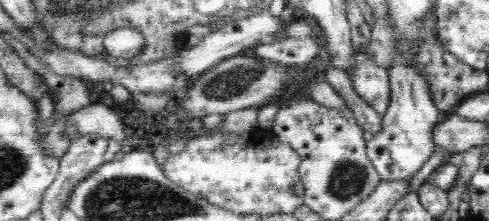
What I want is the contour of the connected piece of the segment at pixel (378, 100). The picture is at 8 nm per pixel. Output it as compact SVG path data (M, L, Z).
M357 53L355 63L356 67L347 74L354 91L383 115L390 101L388 70L368 54Z

